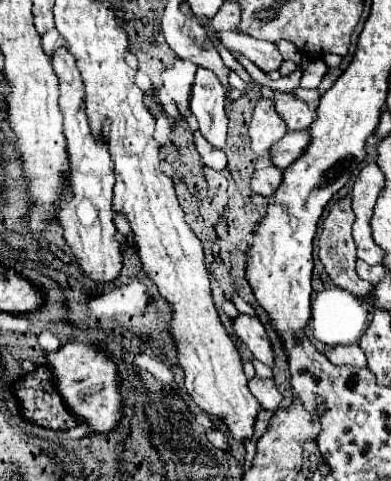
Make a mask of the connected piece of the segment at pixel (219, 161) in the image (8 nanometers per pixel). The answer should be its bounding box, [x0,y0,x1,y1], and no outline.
[192,130,227,170]

